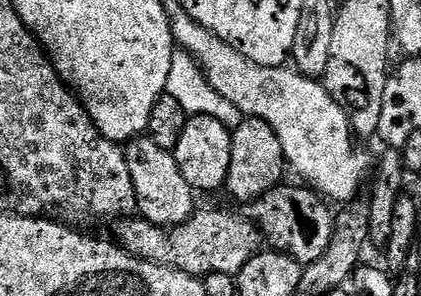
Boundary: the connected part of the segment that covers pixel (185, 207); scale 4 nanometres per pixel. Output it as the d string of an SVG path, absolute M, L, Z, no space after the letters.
M143 134L125 141L124 151L128 162L128 174L132 174L132 186L136 190L137 215L161 228L174 228L194 215L196 189L180 174L173 152L160 150L149 135Z

